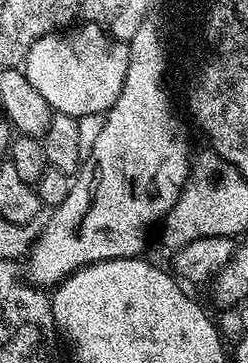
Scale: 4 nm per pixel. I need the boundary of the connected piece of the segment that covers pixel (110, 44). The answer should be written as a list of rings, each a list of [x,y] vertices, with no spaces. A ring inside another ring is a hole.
[[[83,23],[51,31],[33,41],[33,49],[29,49],[21,69],[52,112],[80,120],[84,115],[103,115],[121,97],[130,52],[124,40],[114,39],[95,23]]]

